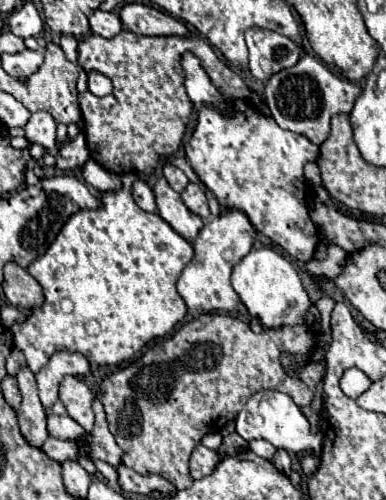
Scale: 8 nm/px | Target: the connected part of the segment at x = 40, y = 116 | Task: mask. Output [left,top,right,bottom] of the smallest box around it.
[25,112,57,150]

